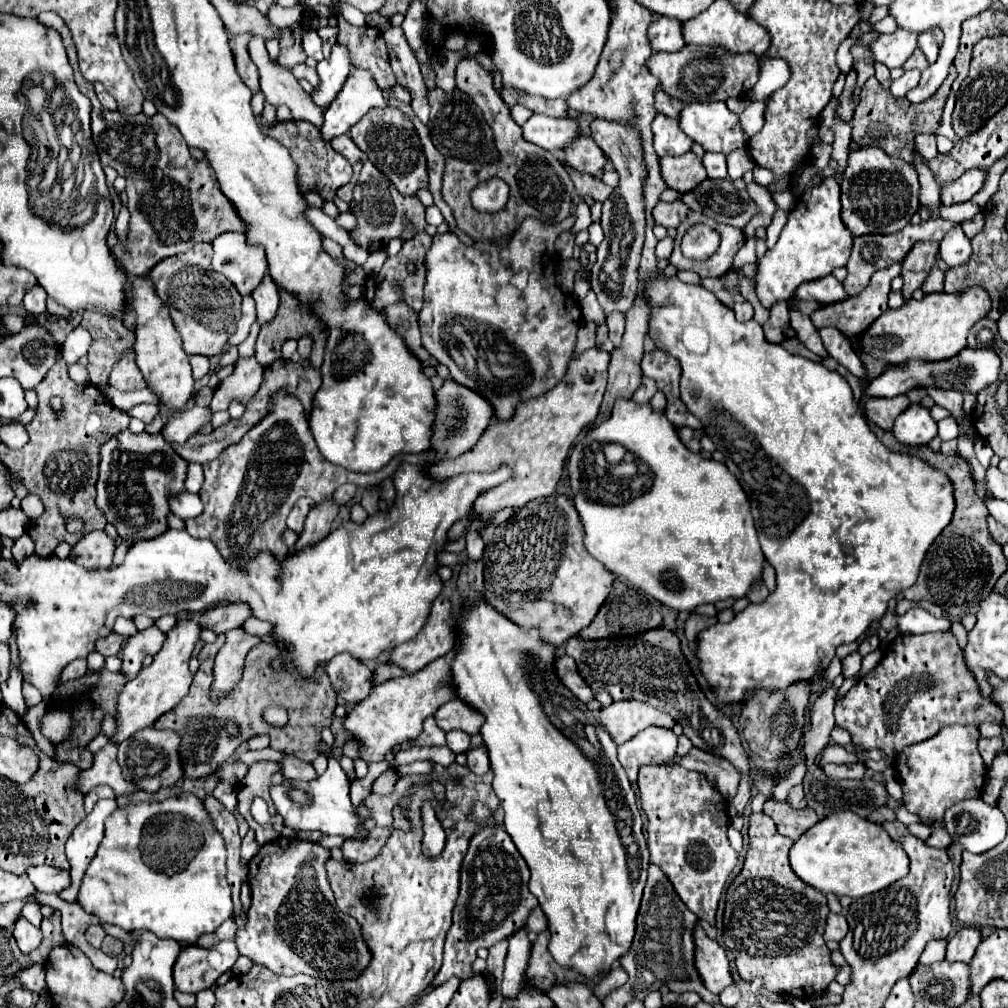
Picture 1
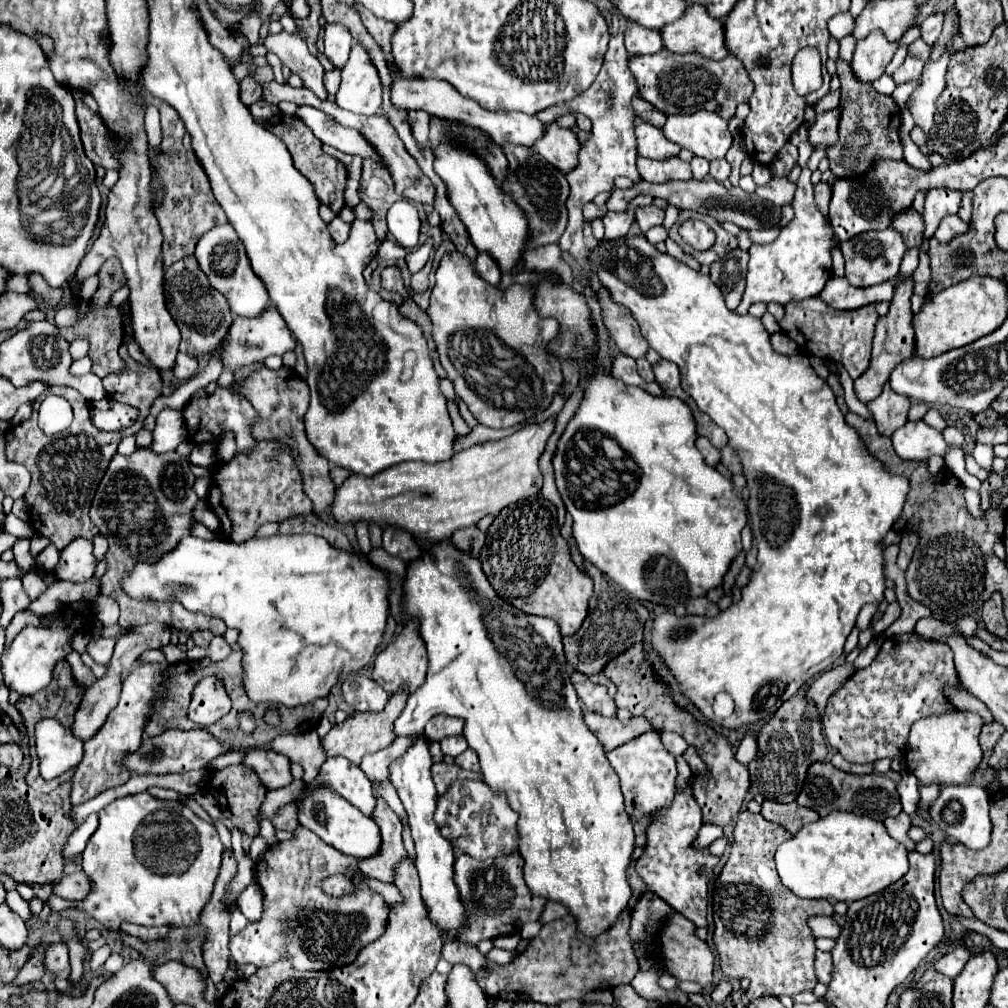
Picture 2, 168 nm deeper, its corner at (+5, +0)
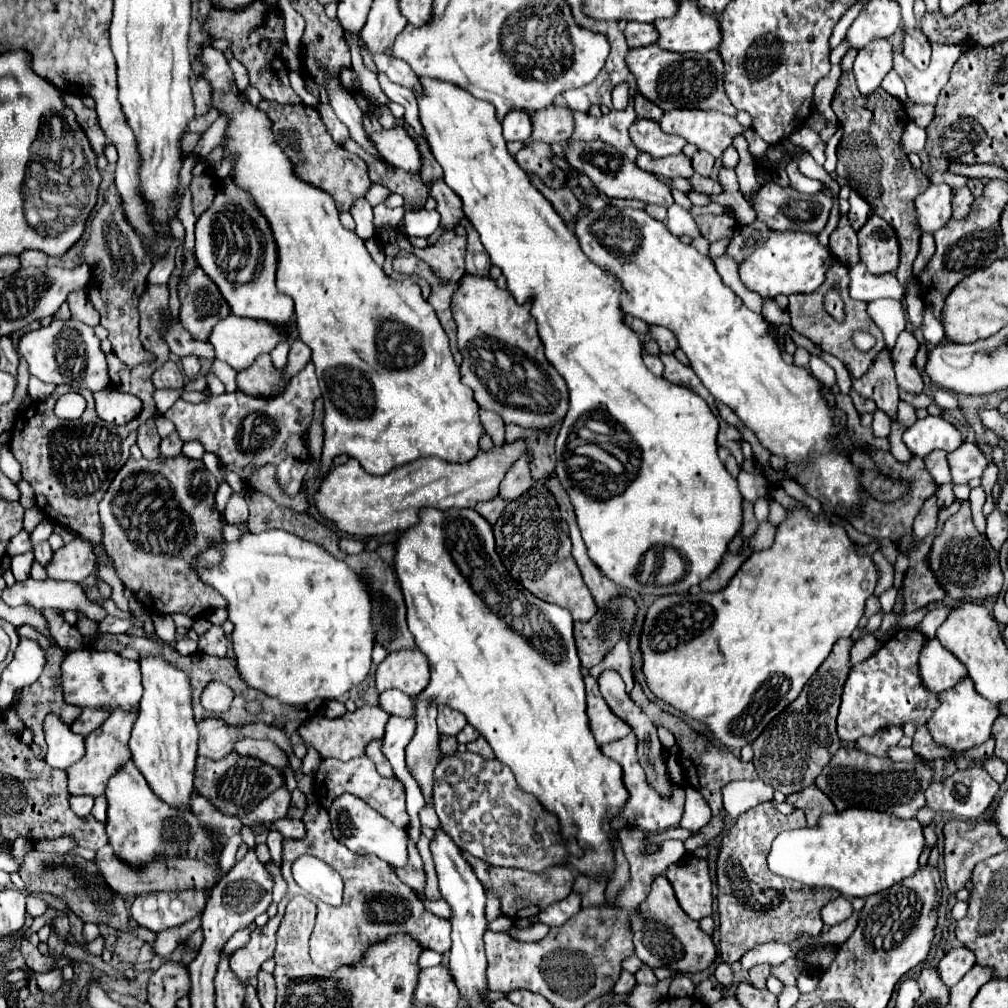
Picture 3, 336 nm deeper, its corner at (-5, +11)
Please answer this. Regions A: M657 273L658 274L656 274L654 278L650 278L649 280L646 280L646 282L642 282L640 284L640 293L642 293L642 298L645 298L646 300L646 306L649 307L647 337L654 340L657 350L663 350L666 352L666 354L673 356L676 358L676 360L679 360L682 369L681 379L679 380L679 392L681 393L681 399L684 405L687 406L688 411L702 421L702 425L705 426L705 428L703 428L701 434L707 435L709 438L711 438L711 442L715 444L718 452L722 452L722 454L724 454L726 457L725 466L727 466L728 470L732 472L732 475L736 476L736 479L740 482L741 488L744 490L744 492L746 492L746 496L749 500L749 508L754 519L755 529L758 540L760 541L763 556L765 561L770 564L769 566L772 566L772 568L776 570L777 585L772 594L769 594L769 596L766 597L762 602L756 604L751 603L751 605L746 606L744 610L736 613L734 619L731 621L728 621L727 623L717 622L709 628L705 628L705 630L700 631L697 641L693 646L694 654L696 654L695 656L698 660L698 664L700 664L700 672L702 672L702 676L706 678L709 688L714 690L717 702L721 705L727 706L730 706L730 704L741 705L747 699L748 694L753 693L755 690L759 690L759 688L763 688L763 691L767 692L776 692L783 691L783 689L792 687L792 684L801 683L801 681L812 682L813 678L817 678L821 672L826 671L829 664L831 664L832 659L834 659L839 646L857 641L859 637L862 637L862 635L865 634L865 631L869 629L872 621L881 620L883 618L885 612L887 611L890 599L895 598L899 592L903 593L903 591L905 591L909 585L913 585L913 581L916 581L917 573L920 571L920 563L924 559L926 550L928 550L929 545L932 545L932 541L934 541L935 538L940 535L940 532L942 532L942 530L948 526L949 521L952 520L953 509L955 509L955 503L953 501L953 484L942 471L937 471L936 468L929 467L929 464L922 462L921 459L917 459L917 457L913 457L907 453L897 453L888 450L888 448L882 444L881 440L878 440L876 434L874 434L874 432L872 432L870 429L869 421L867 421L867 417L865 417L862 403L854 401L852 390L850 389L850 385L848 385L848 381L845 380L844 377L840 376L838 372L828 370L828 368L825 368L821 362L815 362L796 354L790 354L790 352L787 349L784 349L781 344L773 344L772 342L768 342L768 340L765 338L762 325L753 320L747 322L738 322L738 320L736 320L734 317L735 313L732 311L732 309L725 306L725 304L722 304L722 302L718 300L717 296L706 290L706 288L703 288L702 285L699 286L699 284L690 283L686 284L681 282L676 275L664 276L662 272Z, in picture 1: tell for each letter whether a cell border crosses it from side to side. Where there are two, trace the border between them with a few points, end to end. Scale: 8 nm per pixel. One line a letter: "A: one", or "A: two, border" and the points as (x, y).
A: one

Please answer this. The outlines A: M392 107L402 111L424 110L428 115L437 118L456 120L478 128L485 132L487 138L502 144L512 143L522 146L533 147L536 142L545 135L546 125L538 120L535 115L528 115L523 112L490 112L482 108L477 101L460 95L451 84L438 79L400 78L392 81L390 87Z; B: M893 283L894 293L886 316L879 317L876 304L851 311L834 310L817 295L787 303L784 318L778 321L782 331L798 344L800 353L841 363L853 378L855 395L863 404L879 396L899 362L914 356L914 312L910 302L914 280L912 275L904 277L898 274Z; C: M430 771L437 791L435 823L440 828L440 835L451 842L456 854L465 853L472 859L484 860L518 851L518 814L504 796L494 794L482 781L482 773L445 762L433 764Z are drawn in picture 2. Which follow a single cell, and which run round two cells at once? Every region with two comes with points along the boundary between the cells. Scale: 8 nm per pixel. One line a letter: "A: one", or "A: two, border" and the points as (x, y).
A: one
B: two, border (879, 317), (875, 322), (868, 367), (854, 381)
C: two, border (481, 781), (478, 779), (456, 780), (442, 795), (437, 797)

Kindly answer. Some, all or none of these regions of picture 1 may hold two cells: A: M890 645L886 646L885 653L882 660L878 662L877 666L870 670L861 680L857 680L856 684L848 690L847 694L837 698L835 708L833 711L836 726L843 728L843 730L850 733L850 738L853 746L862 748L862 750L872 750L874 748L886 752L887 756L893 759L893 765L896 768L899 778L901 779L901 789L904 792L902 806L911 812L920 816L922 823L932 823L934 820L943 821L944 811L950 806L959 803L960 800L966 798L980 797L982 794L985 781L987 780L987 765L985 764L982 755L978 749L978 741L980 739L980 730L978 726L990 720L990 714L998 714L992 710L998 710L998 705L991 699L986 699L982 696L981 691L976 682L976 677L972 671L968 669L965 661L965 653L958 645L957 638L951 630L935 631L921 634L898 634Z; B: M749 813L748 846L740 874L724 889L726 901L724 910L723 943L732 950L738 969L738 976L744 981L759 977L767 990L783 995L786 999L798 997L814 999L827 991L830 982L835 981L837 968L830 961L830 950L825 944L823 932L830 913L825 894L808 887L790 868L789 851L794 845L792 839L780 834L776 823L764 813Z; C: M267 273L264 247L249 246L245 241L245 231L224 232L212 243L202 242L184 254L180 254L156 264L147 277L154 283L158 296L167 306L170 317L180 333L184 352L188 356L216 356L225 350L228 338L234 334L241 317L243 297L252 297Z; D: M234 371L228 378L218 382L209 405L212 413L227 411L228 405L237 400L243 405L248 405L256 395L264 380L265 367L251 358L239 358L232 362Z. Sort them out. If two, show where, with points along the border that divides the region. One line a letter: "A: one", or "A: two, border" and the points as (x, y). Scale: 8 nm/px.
A: two, border (977, 726), (974, 723), (946, 725), (924, 739), (915, 743), (909, 743), (893, 759)
B: one
C: two, border (212, 243), (210, 265), (217, 272), (220, 272), (242, 297)
D: one

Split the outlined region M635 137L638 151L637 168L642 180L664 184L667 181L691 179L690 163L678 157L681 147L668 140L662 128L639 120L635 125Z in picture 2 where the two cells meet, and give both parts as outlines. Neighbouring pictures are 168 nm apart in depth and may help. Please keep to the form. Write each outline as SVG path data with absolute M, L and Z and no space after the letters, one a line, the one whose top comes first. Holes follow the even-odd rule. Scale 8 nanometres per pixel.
M644 121L635 125L635 137L638 157L654 160L666 160L679 155L682 150L678 144L668 140L663 134L663 129L655 127Z
M678 156L666 160L638 157L637 168L642 180L655 184L664 184L667 181L685 181L692 177L690 163L684 162Z

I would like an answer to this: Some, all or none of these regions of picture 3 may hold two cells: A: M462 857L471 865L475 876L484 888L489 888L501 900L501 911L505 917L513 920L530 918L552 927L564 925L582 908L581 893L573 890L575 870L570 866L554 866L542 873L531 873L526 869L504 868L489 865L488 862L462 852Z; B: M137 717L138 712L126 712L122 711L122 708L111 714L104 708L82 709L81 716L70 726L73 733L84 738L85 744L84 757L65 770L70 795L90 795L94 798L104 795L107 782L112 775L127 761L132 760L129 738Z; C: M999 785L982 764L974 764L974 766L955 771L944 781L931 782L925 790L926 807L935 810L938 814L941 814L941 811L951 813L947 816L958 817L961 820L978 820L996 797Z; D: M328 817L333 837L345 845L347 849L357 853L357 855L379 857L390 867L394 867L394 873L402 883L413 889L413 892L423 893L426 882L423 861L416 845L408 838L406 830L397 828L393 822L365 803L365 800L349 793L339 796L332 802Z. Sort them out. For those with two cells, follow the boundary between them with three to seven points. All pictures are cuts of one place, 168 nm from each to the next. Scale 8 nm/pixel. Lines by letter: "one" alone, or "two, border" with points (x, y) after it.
A: two, border (572, 889), (561, 900), (543, 908), (535, 918)
B: two, border (110, 714), (96, 728), (83, 737)
C: one
D: two, border (409, 839), (407, 841), (407, 864), (394, 870)

